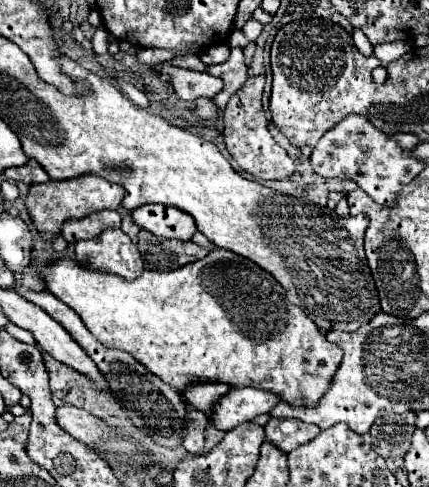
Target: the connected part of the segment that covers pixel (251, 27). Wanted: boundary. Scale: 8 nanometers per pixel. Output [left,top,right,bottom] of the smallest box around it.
[242,19,262,43]

